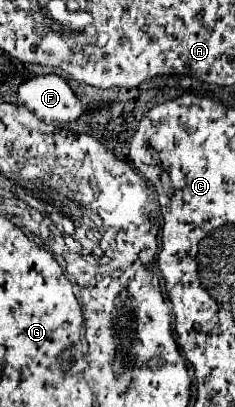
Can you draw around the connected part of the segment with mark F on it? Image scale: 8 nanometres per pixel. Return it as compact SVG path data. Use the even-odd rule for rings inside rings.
M59 75L31 77L19 85L17 95L21 103L45 123L75 121L83 113L81 101Z

